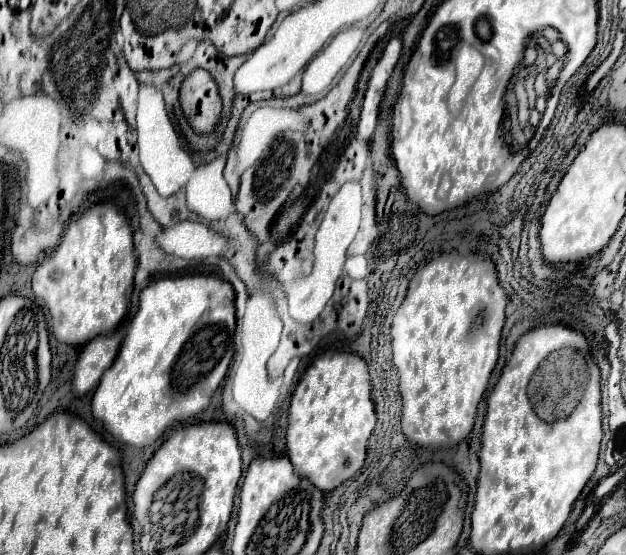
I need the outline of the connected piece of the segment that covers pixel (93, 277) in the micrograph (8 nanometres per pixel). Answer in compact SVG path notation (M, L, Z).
M96 204L96 206L88 208L88 210L84 210L78 220L70 222L70 226L68 226L66 234L62 236L60 244L58 244L52 252L46 254L46 258L42 260L42 264L38 264L38 268L36 268L34 276L32 276L32 290L34 290L34 294L36 294L38 298L44 298L44 300L46 300L46 304L48 304L48 308L50 308L50 314L52 314L52 332L54 332L54 336L56 336L58 342L62 342L62 344L72 344L72 346L82 346L82 344L90 342L92 338L96 338L96 336L100 336L100 334L112 334L112 332L118 328L120 320L122 320L124 314L126 314L126 290L128 290L128 288L132 286L132 282L134 282L134 274L132 274L132 250L134 250L134 248L132 248L132 246L134 246L134 242L132 242L130 224L128 224L126 216L124 216L116 206L110 206L110 204Z

